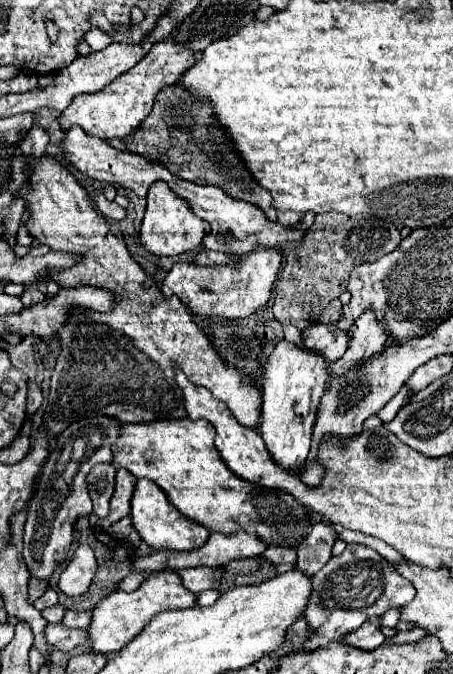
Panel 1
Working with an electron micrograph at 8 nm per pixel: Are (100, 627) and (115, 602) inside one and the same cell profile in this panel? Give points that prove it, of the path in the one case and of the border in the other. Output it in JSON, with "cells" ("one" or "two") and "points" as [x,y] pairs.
{"cells":"one","points":[[106,615]]}

